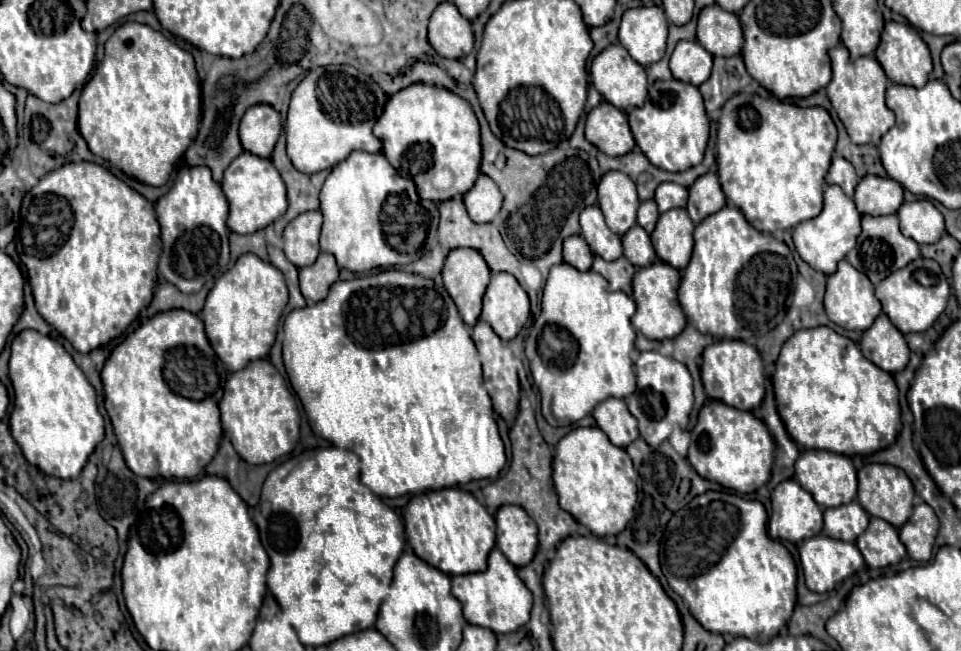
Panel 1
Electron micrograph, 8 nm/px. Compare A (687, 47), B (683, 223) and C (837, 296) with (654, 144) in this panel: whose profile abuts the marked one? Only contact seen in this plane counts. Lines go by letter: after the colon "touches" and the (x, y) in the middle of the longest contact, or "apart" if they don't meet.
A: touches (685, 81)
B: apart
C: apart

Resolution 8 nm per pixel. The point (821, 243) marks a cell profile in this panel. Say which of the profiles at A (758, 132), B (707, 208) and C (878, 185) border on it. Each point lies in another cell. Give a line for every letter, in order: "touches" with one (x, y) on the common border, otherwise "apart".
A: touches (815, 215)
B: apart
C: touches (856, 206)

